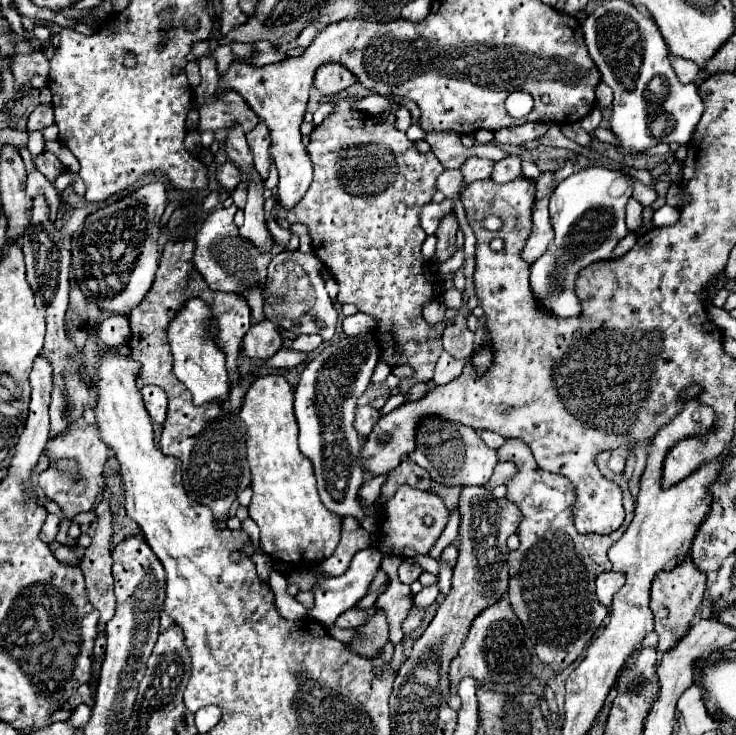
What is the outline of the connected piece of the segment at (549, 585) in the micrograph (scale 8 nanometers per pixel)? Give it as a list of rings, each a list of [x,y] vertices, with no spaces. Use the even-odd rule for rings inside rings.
[[[506,439],[506,443],[498,449],[498,459],[512,461],[518,467],[518,473],[506,481],[506,499],[516,503],[524,515],[516,531],[520,537],[520,547],[508,553],[510,605],[522,621],[526,633],[532,637],[538,659],[550,665],[554,673],[560,673],[584,653],[608,615],[608,609],[600,605],[594,595],[594,579],[604,571],[612,571],[606,551],[628,529],[634,517],[634,497],[628,481],[620,473],[608,469],[610,451],[600,453],[596,465],[624,491],[626,519],[622,527],[610,535],[582,535],[576,531],[572,521],[576,489],[566,477],[542,471],[536,465],[530,447],[520,439]]]

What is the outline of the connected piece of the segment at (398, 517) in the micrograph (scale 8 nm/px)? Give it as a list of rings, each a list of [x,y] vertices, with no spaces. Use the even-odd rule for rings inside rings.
[[[402,485],[396,495],[386,503],[384,507],[384,517],[382,517],[382,529],[380,535],[384,539],[386,545],[390,545],[392,549],[406,549],[412,547],[418,553],[428,553],[430,547],[436,543],[436,539],[440,537],[440,533],[444,531],[446,523],[448,523],[448,509],[444,509],[444,503],[440,501],[440,497],[432,497],[430,493],[412,489],[408,485]],[[432,515],[434,517],[434,527],[426,527],[424,525],[424,517]]]

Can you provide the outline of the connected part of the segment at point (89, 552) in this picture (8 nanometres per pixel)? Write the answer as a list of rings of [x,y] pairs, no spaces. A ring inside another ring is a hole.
[[[104,489],[102,501],[96,505],[96,515],[98,515],[98,527],[92,537],[92,545],[86,549],[86,555],[82,559],[82,573],[86,577],[86,593],[88,601],[100,611],[100,621],[108,623],[114,613],[116,597],[114,597],[114,579],[112,579],[112,549],[110,549],[110,535],[112,535],[112,509],[110,509],[110,493]]]

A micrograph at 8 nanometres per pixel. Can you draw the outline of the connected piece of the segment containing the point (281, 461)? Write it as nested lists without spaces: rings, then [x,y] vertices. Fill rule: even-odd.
[[[266,375],[256,379],[248,393],[244,395],[240,417],[248,427],[248,463],[252,471],[252,503],[248,507],[250,517],[260,527],[260,543],[262,551],[276,559],[276,561],[288,561],[290,565],[298,563],[322,563],[328,559],[340,541],[340,517],[330,513],[316,489],[316,477],[314,469],[308,457],[304,457],[298,449],[298,423],[294,417],[294,389],[282,375]]]

